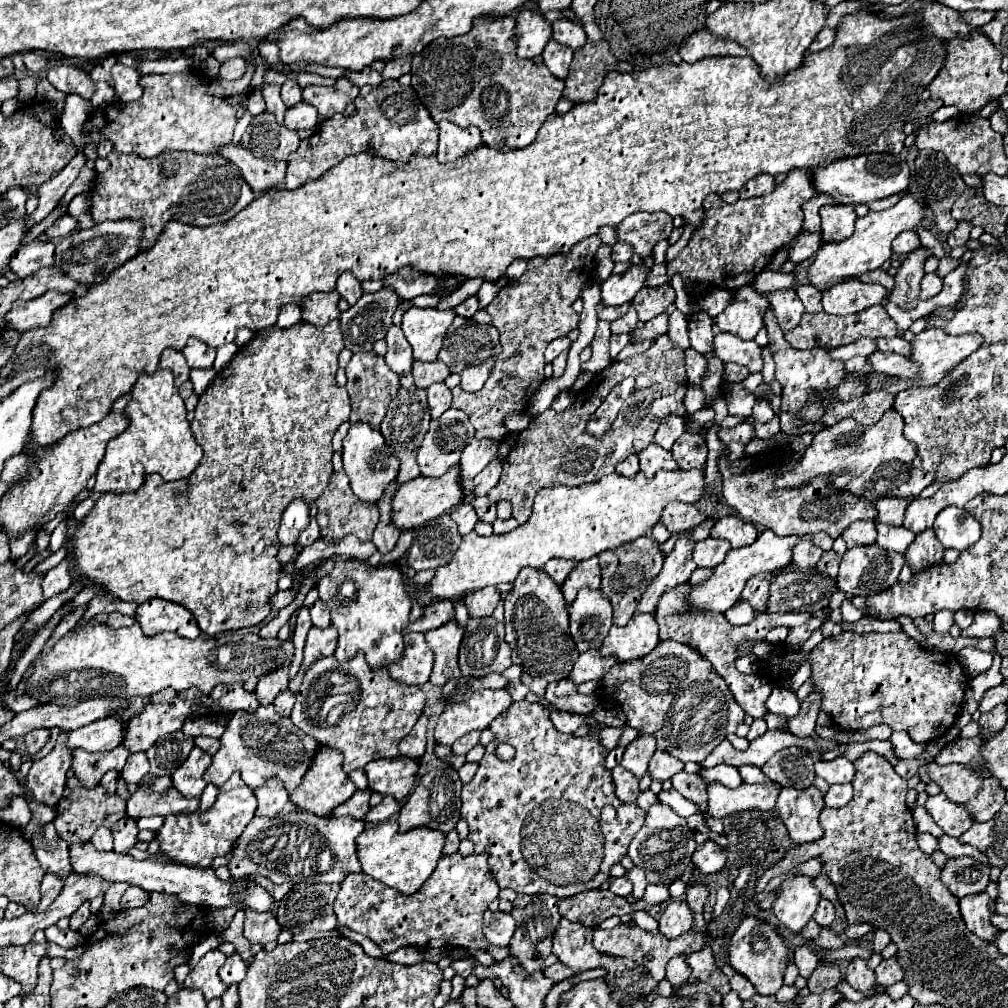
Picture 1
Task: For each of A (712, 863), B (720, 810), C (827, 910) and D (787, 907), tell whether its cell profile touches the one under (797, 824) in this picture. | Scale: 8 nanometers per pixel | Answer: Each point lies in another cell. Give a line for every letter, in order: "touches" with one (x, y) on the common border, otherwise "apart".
A: apart
B: touches (777, 798)
C: apart
D: apart

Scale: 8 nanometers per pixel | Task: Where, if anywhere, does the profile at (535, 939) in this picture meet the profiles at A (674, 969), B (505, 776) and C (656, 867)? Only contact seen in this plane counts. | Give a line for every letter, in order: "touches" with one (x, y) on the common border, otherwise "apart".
A: apart
B: touches (539, 893)
C: apart

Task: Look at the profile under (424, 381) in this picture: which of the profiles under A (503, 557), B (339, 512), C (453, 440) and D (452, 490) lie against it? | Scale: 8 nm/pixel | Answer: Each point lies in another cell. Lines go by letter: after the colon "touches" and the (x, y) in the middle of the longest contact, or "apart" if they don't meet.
A: apart
B: apart
C: apart
D: apart

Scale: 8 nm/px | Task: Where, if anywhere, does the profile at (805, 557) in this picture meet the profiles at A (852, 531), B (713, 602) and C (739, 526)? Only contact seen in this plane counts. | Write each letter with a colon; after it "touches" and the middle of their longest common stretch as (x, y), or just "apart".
A: apart
B: touches (804, 538)
C: apart

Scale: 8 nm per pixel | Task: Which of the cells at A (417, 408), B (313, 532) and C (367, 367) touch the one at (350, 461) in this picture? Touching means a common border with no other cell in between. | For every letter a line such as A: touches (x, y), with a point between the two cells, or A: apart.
A: touches (393, 451)
B: apart
C: touches (366, 423)

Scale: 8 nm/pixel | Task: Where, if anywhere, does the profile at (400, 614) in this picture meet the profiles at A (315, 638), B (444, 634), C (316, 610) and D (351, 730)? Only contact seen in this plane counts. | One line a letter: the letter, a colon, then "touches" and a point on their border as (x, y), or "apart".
A: touches (338, 636)
B: apart
C: touches (328, 606)
D: touches (355, 655)

